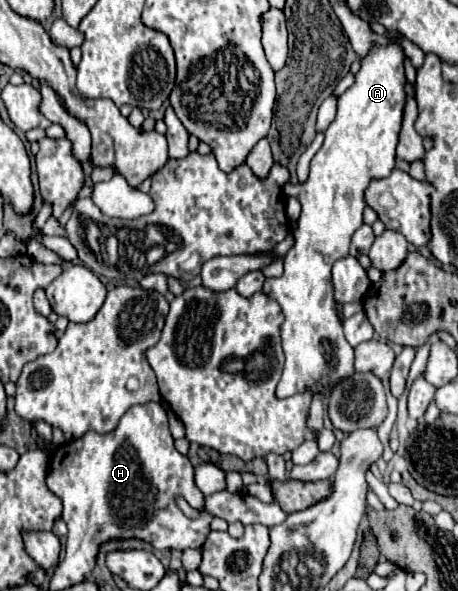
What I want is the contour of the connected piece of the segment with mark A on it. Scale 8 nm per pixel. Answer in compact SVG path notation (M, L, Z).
M386 37L386 45L372 45L368 55L360 59L362 67L356 73L356 81L352 87L348 87L338 97L338 111L336 119L330 123L330 127L324 133L324 143L320 151L310 161L310 175L304 183L298 185L286 184L283 189L285 196L296 197L302 205L302 213L298 219L298 227L294 229L294 247L284 257L284 273L280 277L270 277L264 281L262 291L274 299L282 313L284 323L280 325L280 337L282 337L282 349L286 355L284 373L278 383L276 395L280 399L290 397L294 393L304 391L310 387L312 391L320 389L332 389L336 381L350 377L354 373L352 369L352 357L354 349L348 345L342 333L342 321L334 311L332 301L332 277L330 269L336 259L348 255L348 245L352 239L352 233L362 227L362 211L366 207L364 203L364 189L368 187L368 181L372 177L388 177L394 169L396 161L396 145L398 145L398 133L402 127L402 111L406 103L406 75L404 75L404 51L398 37Z

